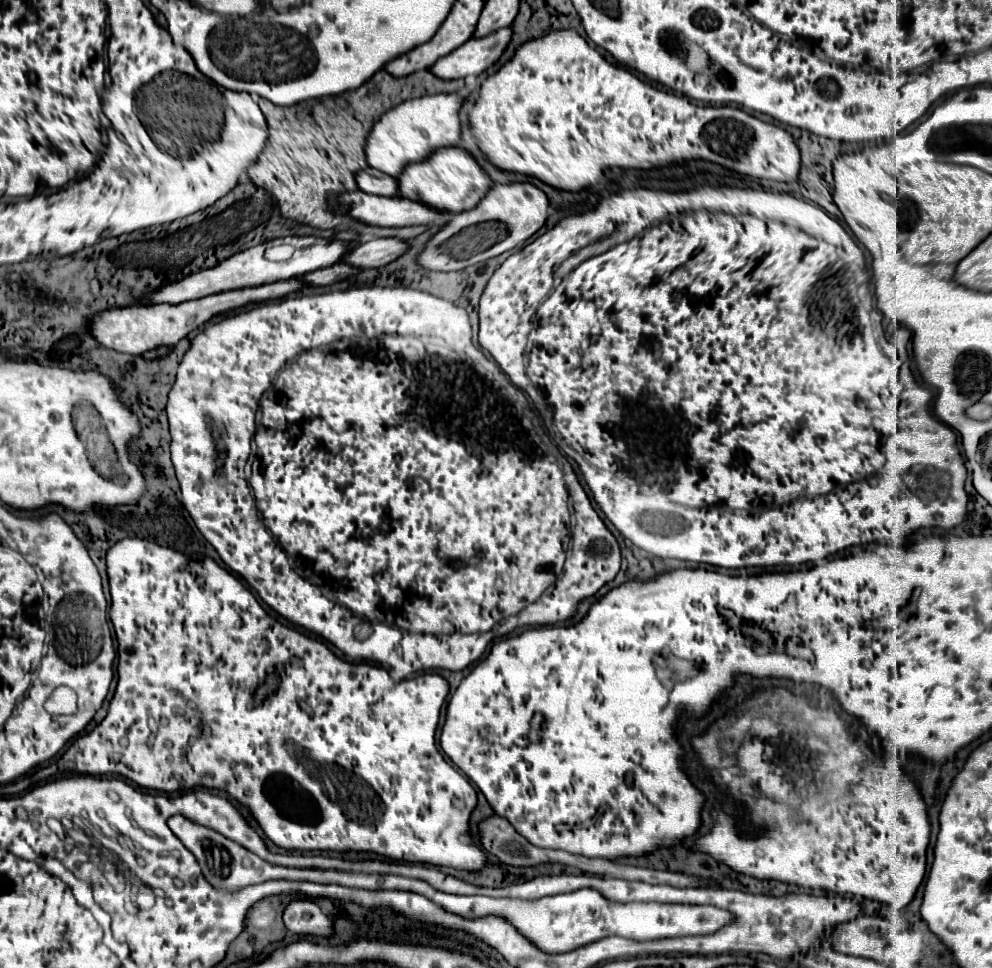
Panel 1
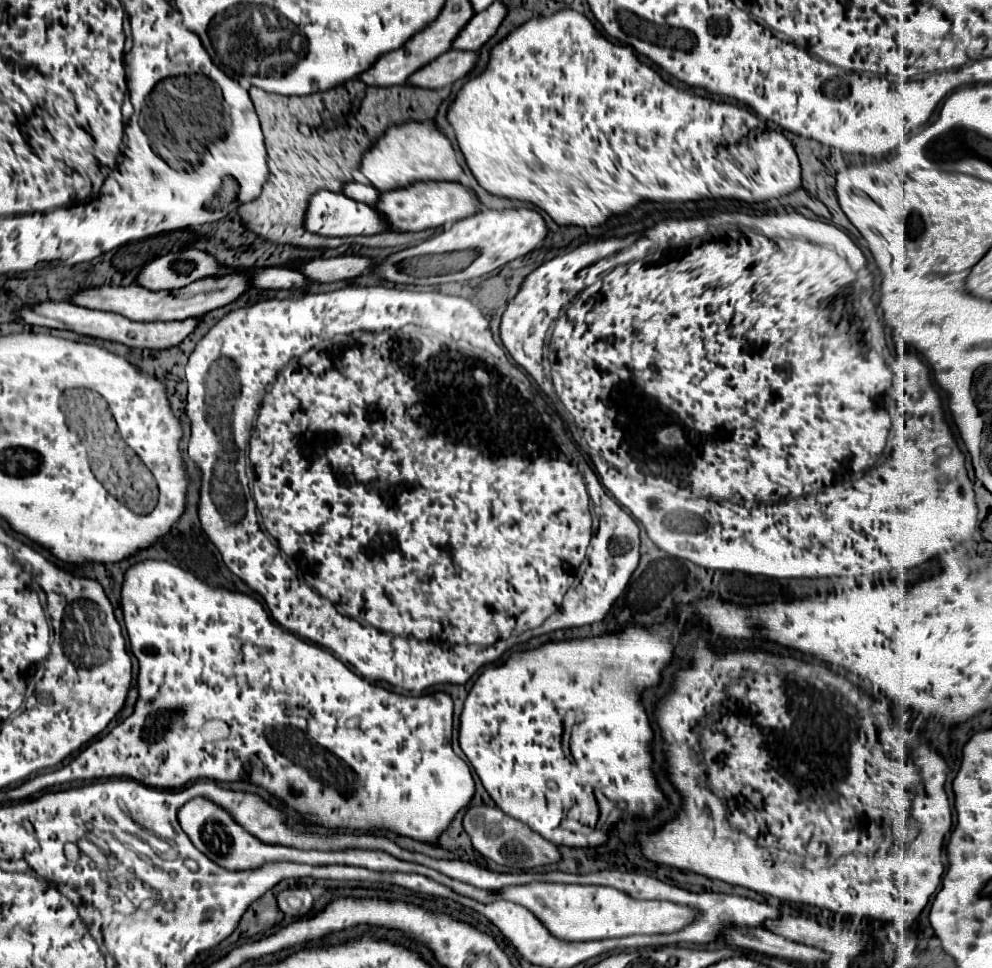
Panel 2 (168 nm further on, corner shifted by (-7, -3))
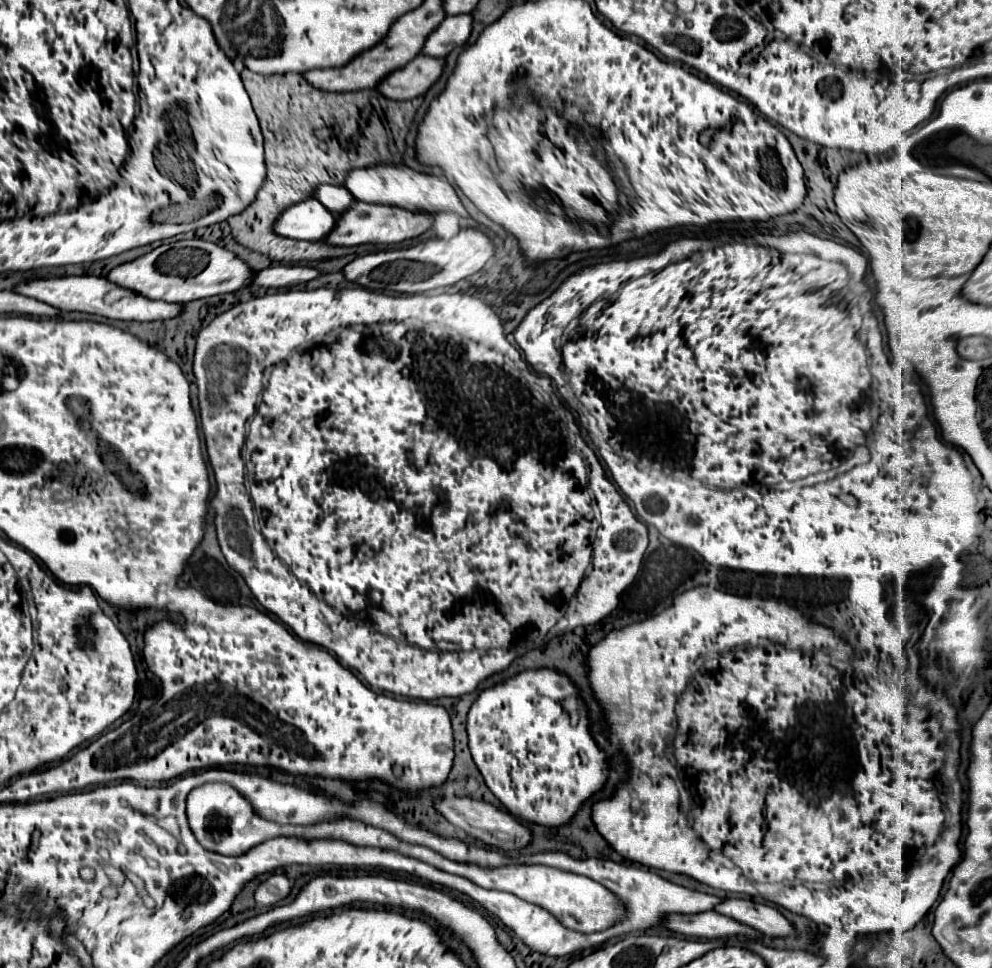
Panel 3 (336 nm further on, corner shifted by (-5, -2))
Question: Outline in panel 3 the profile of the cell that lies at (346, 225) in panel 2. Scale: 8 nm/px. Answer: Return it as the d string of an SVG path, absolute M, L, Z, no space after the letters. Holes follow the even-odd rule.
M307 198L299 204L293 204L277 220L279 234L291 234L287 238L297 240L321 240L327 238L337 226L337 214L325 208L317 198Z

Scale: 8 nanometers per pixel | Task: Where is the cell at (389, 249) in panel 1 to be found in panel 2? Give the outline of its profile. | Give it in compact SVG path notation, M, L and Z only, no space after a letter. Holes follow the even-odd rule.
M343 255L335 259L313 259L305 263L299 271L307 275L313 283L333 283L333 281L345 281L355 279L369 271L373 259L357 257L357 255Z

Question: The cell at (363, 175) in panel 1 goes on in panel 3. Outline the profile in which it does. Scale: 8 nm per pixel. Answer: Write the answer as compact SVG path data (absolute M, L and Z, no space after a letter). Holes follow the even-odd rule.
M333 184L319 186L315 198L321 200L323 206L329 206L329 210L335 210L337 214L343 214L345 210L349 210L351 204L357 202L353 198L353 194L349 190L345 190L345 186L333 186Z

